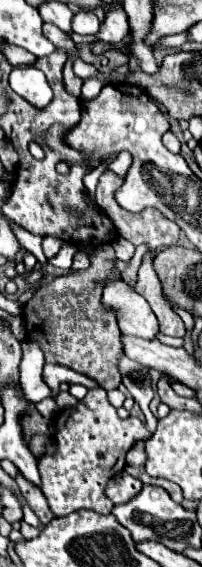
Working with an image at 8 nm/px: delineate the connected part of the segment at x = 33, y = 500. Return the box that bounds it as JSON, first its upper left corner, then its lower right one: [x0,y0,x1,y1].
[16,475,54,529]

